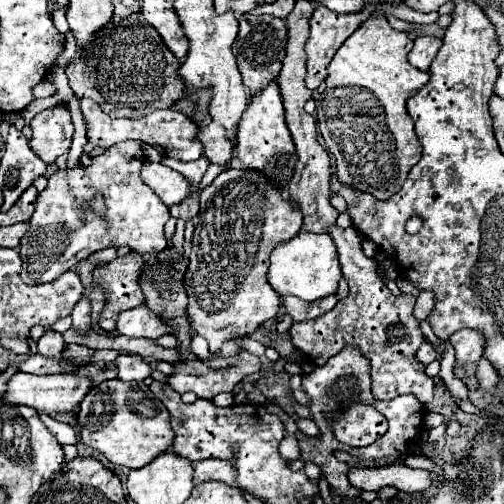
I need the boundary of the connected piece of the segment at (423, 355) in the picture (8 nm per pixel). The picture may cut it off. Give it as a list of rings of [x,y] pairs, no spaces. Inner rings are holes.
[[[423,341],[423,345],[417,351],[417,359],[427,367],[431,361],[435,361],[435,357],[437,357],[437,353],[435,353],[433,345],[429,341]]]

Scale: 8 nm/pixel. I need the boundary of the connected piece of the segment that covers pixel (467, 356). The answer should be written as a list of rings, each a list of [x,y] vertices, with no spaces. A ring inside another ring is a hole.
[[[461,329],[457,333],[453,333],[449,337],[451,345],[455,347],[457,353],[457,363],[475,363],[483,357],[483,347],[485,347],[485,339],[483,335],[479,335],[473,329]]]

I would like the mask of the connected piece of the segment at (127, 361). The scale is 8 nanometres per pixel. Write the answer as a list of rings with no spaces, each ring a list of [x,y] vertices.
[[[121,353],[117,357],[117,369],[119,369],[119,379],[121,381],[145,381],[151,375],[151,365],[147,361],[143,361],[139,355],[129,355],[129,353]]]

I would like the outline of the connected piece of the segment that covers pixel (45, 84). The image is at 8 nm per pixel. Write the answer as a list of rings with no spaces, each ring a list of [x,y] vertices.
[[[41,81],[35,89],[33,89],[33,95],[35,97],[51,97],[51,95],[55,95],[57,93],[57,87],[51,83],[51,81]]]

